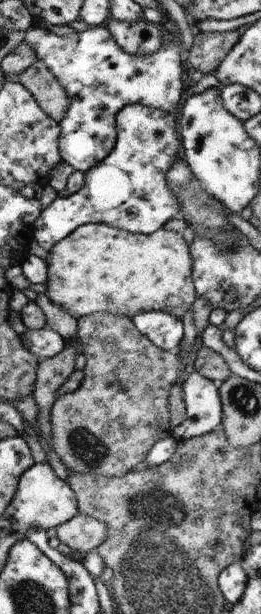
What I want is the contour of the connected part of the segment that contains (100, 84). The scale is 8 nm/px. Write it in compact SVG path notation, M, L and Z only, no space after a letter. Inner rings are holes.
M105 24L87 28L85 32L73 32L67 36L57 36L40 26L32 26L25 33L24 40L27 46L35 50L37 59L43 60L45 66L51 70L53 76L69 96L69 108L65 116L59 120L61 136L59 136L59 156L62 161L73 166L74 171L85 173L101 163L111 154L117 142L117 122L115 116L121 108L131 104L143 104L152 108L159 108L163 112L173 112L181 106L186 98L183 89L182 73L185 65L181 62L182 34L177 30L172 33L170 40L163 40L163 46L147 56L135 56L123 51L123 48L113 39Z

